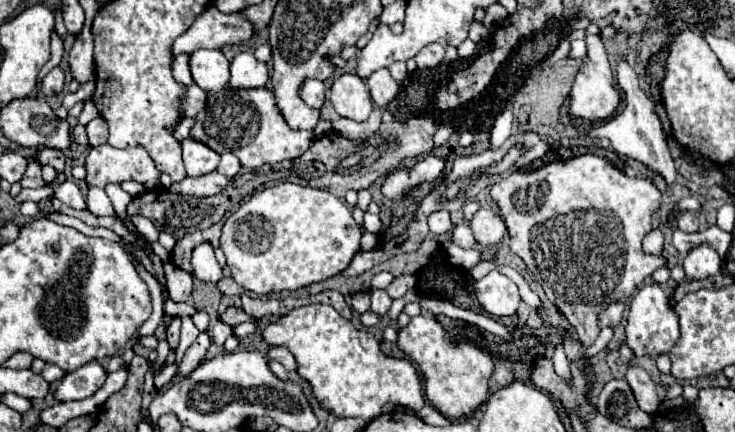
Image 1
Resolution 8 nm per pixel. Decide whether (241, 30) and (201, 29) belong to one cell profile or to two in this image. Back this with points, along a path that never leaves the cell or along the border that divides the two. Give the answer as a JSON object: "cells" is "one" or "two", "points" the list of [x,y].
{"cells":"one","points":[[207,41]]}

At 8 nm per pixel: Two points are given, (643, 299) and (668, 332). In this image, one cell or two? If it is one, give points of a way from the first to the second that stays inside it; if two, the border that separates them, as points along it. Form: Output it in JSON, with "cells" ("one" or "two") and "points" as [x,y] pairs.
{"cells":"one","points":[[659,315]]}

